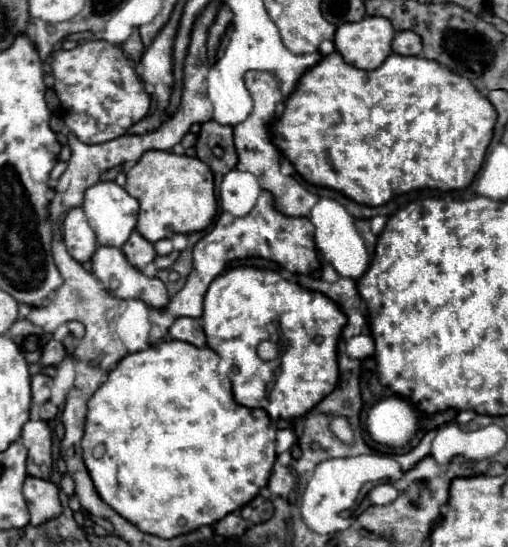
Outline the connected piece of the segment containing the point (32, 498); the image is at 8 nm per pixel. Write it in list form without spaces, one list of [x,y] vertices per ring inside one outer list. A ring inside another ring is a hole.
[[[26,477],[24,499],[30,509],[30,525],[42,525],[62,513],[58,487],[52,481]]]

